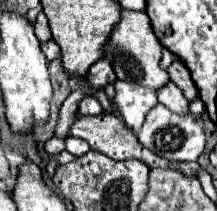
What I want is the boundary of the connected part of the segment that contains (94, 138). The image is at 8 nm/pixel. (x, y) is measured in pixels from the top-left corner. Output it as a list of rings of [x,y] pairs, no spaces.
[[[101,112],[99,116],[81,116],[77,114],[73,126],[71,126],[71,136],[77,136],[77,138],[83,138],[89,142],[89,146],[97,152],[103,152],[107,154],[109,158],[113,160],[127,160],[127,158],[135,158],[135,160],[141,160],[145,162],[149,168],[173,168],[173,170],[179,170],[183,176],[197,176],[199,174],[199,166],[197,164],[189,164],[189,162],[173,162],[173,160],[165,160],[153,152],[149,152],[139,140],[137,136],[125,128],[125,122],[117,116],[117,114],[107,114],[107,112]]]

